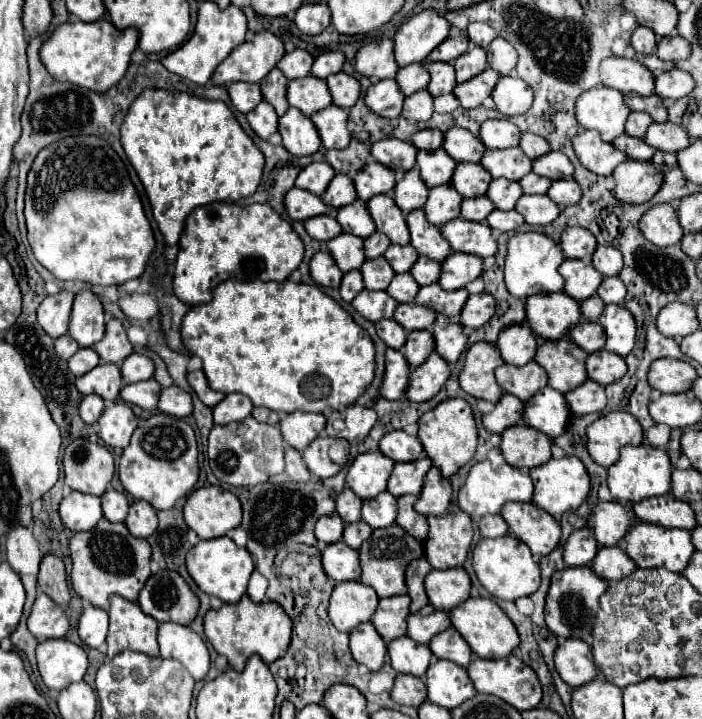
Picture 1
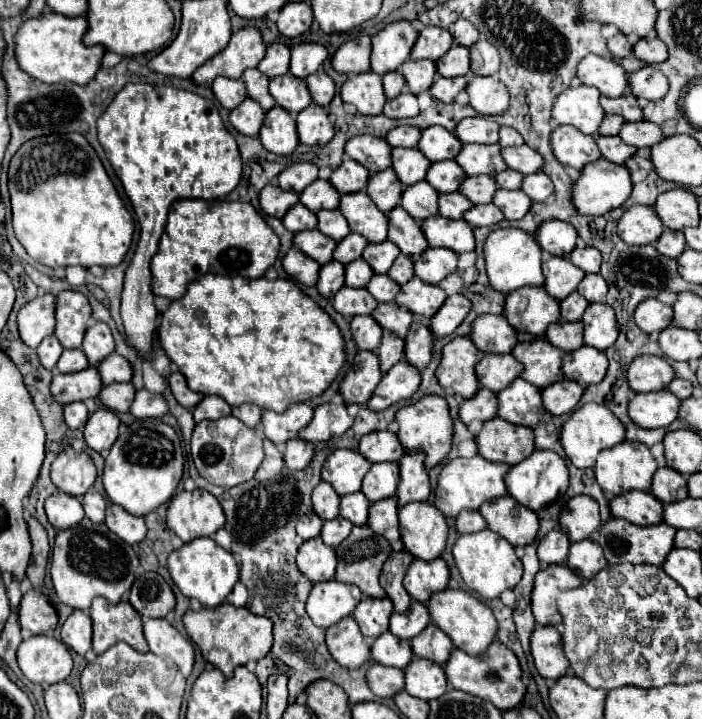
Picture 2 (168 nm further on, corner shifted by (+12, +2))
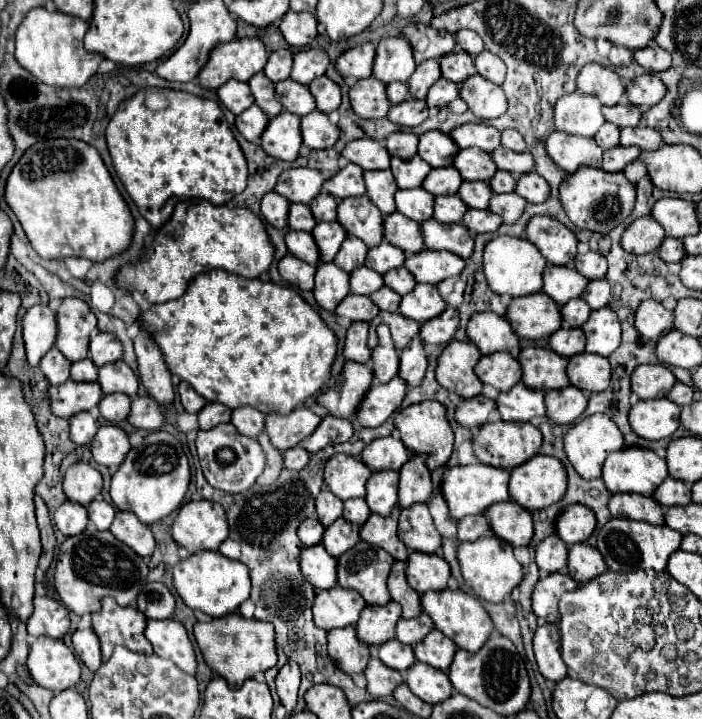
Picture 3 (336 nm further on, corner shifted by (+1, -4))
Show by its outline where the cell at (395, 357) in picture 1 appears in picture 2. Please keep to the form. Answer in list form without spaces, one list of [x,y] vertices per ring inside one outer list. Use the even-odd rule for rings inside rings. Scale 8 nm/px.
[[[358,351],[352,367],[340,381],[340,395],[342,395],[344,403],[346,405],[368,403],[368,397],[376,389],[380,379],[382,379],[382,373],[380,373],[380,365],[376,361],[376,353]]]

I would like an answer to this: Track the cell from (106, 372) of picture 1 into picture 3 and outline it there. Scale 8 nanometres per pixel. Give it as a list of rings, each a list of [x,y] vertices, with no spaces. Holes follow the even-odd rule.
[[[69,379],[59,387],[49,387],[51,411],[57,417],[71,419],[75,413],[89,411],[103,399],[103,391],[97,383],[77,383]]]

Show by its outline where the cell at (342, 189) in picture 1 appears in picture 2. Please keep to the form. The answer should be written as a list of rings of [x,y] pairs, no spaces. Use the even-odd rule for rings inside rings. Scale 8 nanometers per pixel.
[[[316,179],[312,185],[308,185],[300,193],[300,201],[310,209],[310,211],[320,211],[320,209],[338,209],[340,195],[338,191],[322,179]]]

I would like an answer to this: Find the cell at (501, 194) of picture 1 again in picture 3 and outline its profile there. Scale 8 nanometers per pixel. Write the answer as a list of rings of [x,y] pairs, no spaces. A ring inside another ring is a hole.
[[[463,181],[457,193],[471,209],[487,209],[487,203],[493,195],[491,185],[485,181]]]

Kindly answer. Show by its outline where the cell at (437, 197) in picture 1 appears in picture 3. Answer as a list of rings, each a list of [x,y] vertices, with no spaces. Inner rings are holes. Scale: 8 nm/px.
[[[423,187],[417,189],[399,189],[395,193],[395,203],[397,203],[397,211],[403,213],[405,217],[423,223],[425,219],[433,217],[433,205],[435,205],[435,197],[425,191]]]

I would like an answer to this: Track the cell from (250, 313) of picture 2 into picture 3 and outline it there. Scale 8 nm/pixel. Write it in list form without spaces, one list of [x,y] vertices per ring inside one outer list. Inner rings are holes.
[[[217,269],[217,271],[209,271],[207,275],[197,275],[183,297],[175,299],[175,301],[167,301],[167,303],[161,303],[161,305],[153,305],[145,311],[139,313],[139,319],[145,323],[147,331],[151,333],[151,337],[155,339],[155,343],[159,345],[159,349],[163,351],[165,355],[165,363],[169,367],[171,373],[179,375],[183,381],[191,383],[191,387],[203,395],[207,401],[211,403],[223,403],[231,409],[235,407],[255,407],[259,409],[261,413],[279,413],[279,415],[287,415],[291,411],[295,411],[297,407],[301,407],[305,403],[307,397],[311,395],[317,395],[321,391],[321,387],[331,379],[331,365],[335,363],[335,357],[337,357],[337,335],[327,327],[327,323],[319,317],[319,313],[293,289],[289,287],[281,287],[277,283],[265,283],[265,281],[259,281],[259,279],[243,279],[243,277],[237,277],[233,273],[227,273],[223,269]]]

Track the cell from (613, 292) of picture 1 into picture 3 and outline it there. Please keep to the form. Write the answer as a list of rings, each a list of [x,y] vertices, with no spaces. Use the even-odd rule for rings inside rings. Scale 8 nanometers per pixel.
[[[607,279],[589,281],[583,297],[585,297],[585,301],[589,303],[591,309],[607,307],[609,305],[609,299],[611,299],[611,285],[607,283]]]

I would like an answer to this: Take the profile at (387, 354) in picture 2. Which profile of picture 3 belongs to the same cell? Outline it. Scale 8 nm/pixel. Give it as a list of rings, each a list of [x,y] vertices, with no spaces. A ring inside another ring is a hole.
[[[385,325],[379,327],[379,345],[373,349],[373,373],[379,383],[387,383],[399,375],[399,351],[395,351],[395,343],[387,335]]]

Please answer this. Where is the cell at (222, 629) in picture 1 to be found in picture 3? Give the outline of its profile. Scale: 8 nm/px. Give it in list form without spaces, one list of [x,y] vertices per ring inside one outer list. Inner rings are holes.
[[[231,613],[209,623],[195,623],[195,641],[207,661],[207,665],[227,679],[229,687],[241,687],[245,679],[251,679],[259,671],[267,671],[277,663],[275,631],[271,623],[257,619],[243,619],[239,613]]]

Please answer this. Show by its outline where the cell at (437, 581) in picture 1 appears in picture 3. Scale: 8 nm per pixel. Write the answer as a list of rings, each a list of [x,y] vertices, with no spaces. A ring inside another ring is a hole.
[[[411,553],[409,561],[407,561],[407,581],[409,585],[419,593],[427,593],[427,591],[443,591],[447,589],[447,581],[451,577],[451,569],[449,563],[433,553]]]

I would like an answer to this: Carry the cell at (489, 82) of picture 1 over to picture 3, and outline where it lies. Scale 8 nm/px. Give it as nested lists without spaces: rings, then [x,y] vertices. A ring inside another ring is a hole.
[[[439,79],[427,93],[427,105],[429,107],[445,107],[457,97],[459,97],[459,85],[451,83],[447,79]]]

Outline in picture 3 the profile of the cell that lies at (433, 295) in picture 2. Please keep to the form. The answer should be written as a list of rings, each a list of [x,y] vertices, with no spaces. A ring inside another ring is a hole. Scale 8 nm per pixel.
[[[417,283],[417,287],[411,293],[403,295],[401,307],[399,307],[401,315],[415,319],[419,323],[425,323],[425,321],[441,315],[445,309],[447,309],[447,303],[439,295],[437,287],[423,285],[423,283]]]

